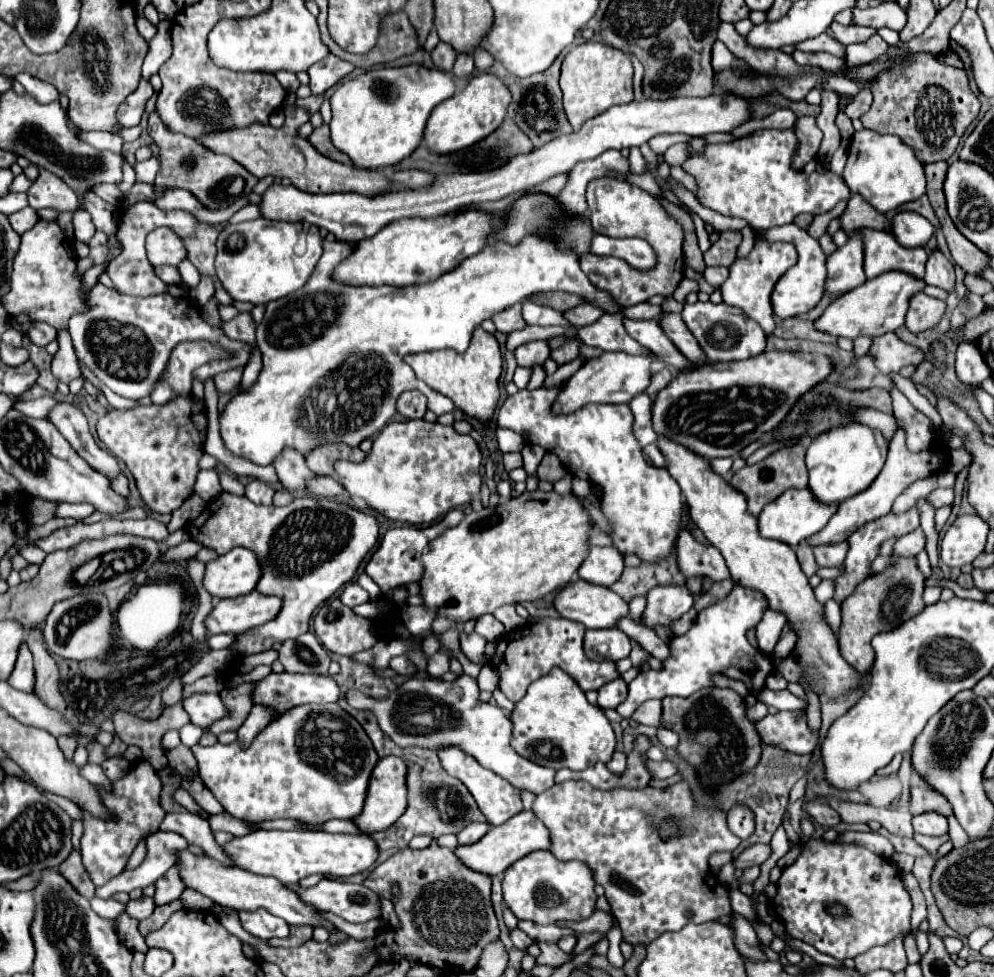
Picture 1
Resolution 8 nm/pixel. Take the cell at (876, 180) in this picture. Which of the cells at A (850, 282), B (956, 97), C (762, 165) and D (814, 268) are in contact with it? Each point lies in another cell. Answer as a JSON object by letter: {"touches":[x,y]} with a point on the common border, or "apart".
{"A":"apart","B":{"touches":[901,140]},"C":{"touches":[845,183]},"D":"apart"}

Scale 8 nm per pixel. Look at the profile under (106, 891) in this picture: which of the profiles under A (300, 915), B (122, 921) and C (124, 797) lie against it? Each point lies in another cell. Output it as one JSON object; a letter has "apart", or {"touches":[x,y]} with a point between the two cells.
{"A":{"touches":[177,851]},"B":"apart","C":{"touches":[111,879]}}

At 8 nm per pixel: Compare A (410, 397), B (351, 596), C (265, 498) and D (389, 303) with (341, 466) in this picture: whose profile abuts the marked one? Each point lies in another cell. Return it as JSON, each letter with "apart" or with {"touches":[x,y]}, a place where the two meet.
{"A":{"touches":[414,419]},"B":"apart","C":"apart","D":{"touches":[380,430]}}

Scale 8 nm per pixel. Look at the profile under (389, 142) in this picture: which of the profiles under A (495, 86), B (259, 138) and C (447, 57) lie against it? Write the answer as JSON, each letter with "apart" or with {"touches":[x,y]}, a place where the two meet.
{"A":{"touches":[431,114]},"B":{"touches":[366,170]},"C":{"touches":[442,71]}}

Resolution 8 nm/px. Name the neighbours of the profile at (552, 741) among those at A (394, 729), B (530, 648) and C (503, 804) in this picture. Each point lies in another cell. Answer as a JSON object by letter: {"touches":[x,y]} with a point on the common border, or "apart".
{"A":{"touches":[520,754]},"B":{"touches":[546,674]},"C":"apart"}

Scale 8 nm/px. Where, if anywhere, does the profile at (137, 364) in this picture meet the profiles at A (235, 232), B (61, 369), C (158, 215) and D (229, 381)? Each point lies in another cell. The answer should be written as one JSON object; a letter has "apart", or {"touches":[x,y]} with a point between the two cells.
{"A":"apart","B":{"touches":[72,344]},"C":{"touches":[140,296]},"D":{"touches":[228,370]}}

